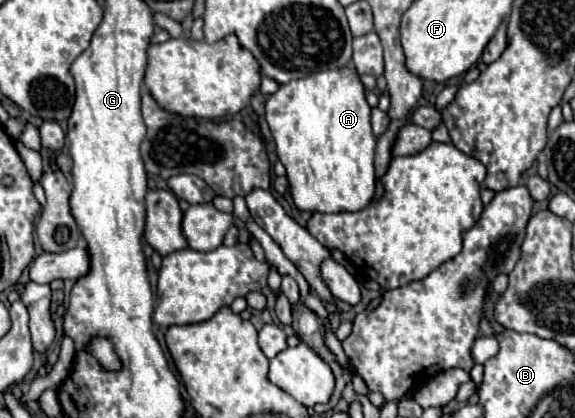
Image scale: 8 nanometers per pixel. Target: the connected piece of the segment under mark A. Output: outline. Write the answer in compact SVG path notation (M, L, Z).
M353 67L319 71L281 85L265 105L279 161L287 169L291 195L301 211L361 211L375 195L375 143L371 107Z

